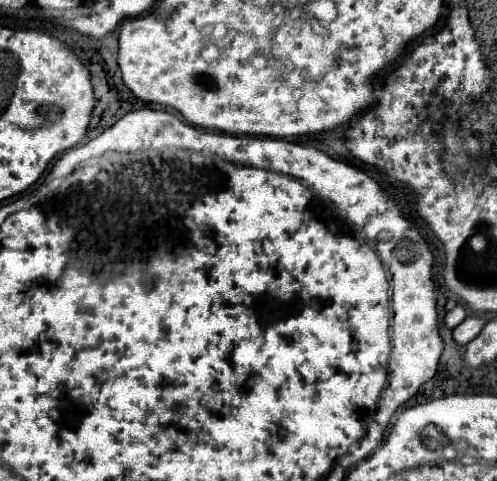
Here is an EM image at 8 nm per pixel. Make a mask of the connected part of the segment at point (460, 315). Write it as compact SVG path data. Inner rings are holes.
M457 305L457 307L453 307L451 311L445 313L443 323L445 323L449 329L453 329L453 327L457 327L465 317L467 317L467 311L465 311L461 305Z

